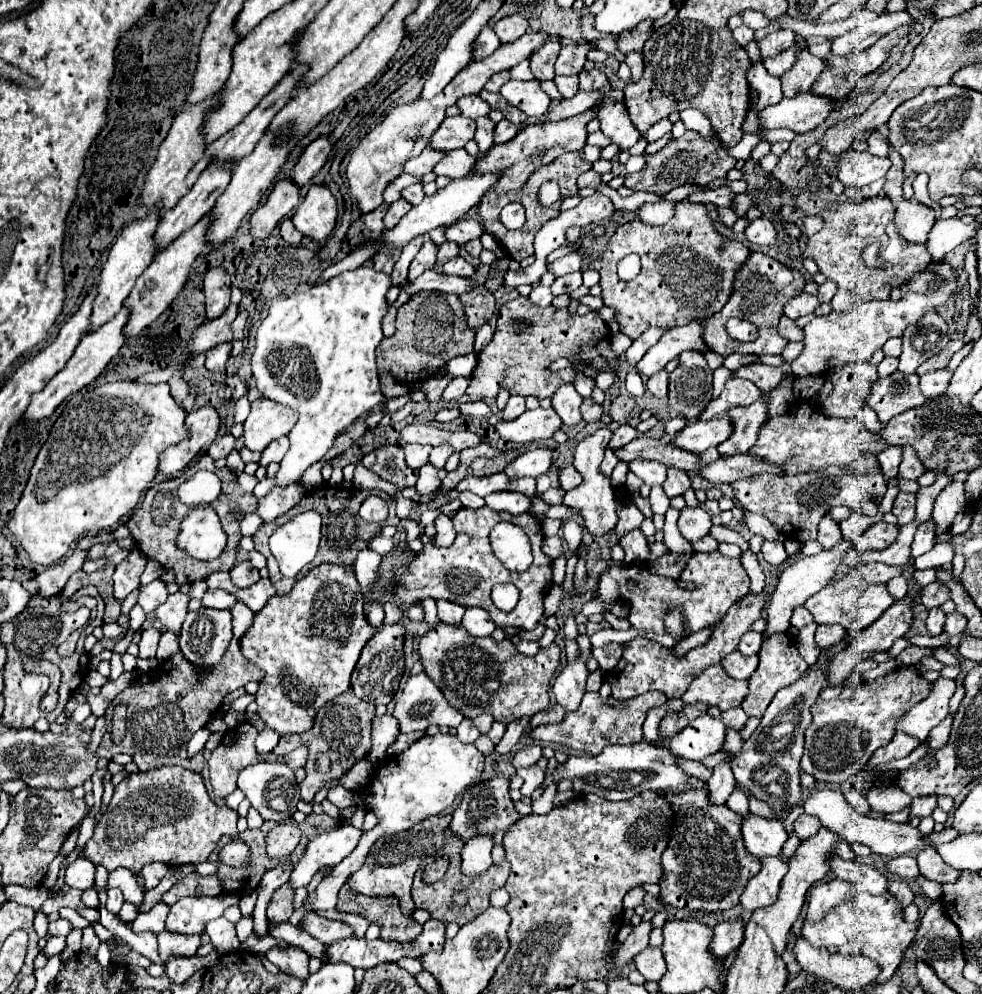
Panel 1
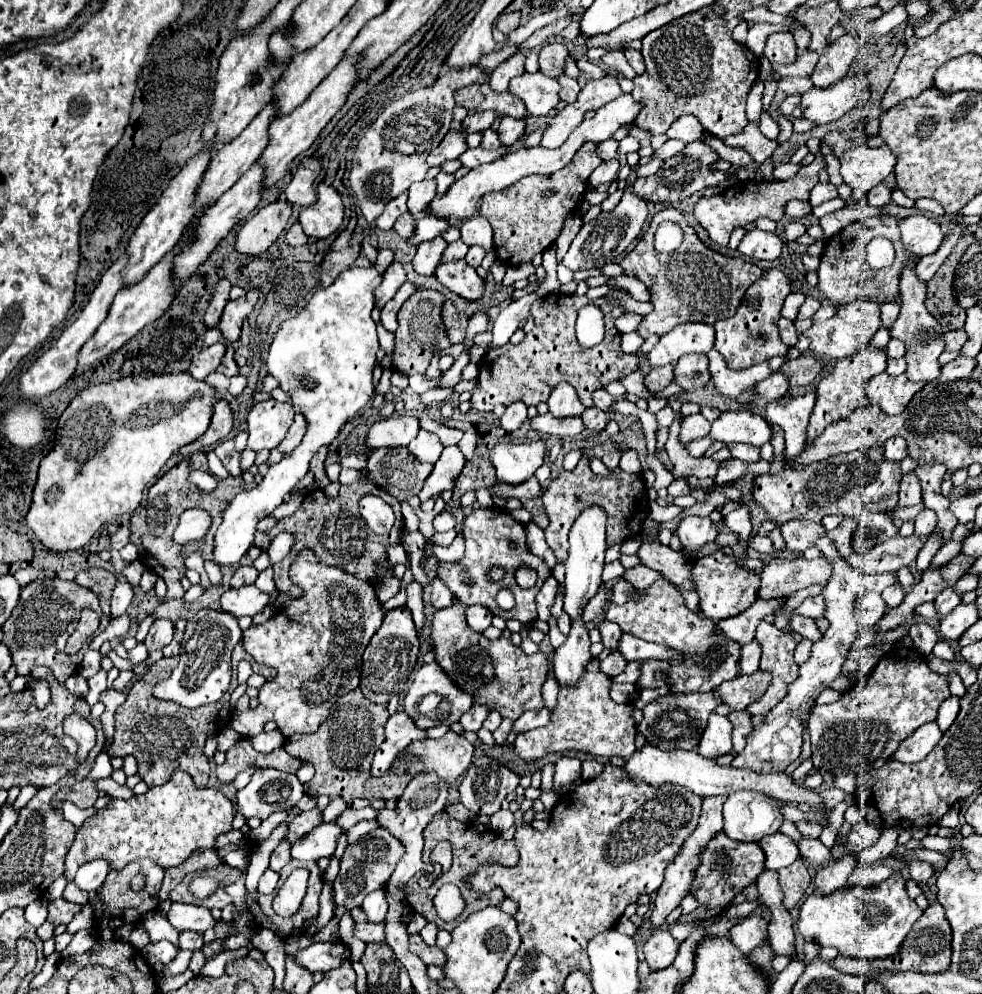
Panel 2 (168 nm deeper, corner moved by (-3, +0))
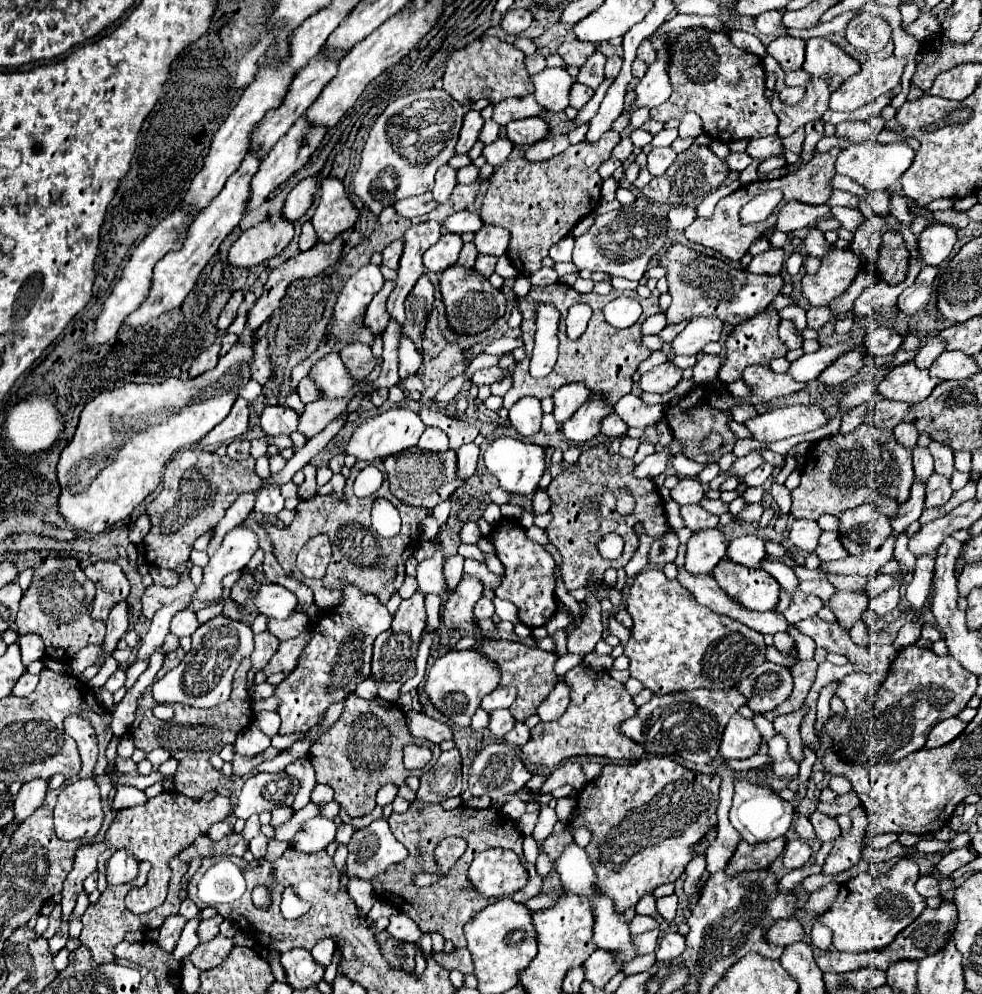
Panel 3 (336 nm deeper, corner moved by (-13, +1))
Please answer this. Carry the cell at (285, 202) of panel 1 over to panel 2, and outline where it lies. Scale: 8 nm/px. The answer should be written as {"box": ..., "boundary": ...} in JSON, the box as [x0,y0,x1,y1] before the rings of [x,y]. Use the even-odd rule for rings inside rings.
{"box":[237,200,291,254],"boundary":[[[275,200],[263,206],[255,216],[237,232],[237,250],[243,254],[261,254],[265,252],[281,234],[291,216],[291,204],[287,200]]]}

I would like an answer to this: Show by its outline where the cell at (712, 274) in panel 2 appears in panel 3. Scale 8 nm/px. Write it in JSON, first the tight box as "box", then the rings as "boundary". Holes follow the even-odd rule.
{"box":[659,245,783,325],"boundary":[[[671,245],[667,253],[663,253],[659,265],[667,269],[669,293],[673,297],[669,309],[665,311],[669,323],[679,323],[683,319],[695,317],[717,317],[725,323],[739,325],[761,313],[783,289],[781,277],[753,275],[739,267],[731,267],[721,259],[695,253],[685,245]]]}

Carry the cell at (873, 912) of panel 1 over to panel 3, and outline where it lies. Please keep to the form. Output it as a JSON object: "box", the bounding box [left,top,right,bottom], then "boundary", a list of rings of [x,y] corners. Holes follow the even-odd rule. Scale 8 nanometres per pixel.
{"box":[819,857,925,953],"boundary":[[[905,857],[885,875],[867,871],[843,883],[833,905],[819,917],[823,925],[831,927],[835,949],[859,953],[883,949],[885,945],[889,945],[897,937],[897,933],[913,923],[925,909],[925,899],[915,889],[917,879],[919,867],[915,859]]]}

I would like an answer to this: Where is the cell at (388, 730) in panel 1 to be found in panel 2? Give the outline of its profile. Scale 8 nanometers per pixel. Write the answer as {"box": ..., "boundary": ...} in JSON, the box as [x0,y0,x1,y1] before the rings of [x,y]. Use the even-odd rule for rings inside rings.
{"box":[371,712,425,778],"boundary":[[[405,712],[393,714],[385,724],[385,742],[375,752],[371,764],[371,778],[379,778],[387,772],[391,762],[399,756],[403,748],[407,748],[415,740],[423,740],[425,732],[419,730]]]}

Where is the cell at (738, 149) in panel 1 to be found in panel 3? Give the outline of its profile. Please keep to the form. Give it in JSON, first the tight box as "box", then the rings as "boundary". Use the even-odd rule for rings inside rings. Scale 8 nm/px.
{"box":[725,153,752,171],"boundary":[[[731,153],[725,163],[729,165],[731,171],[743,171],[749,163],[751,163],[752,158],[747,153]]]}

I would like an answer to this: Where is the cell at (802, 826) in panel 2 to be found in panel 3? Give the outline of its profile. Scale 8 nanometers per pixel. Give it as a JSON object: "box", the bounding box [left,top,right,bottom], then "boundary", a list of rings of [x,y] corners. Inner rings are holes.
{"box":[811,811,841,841],"boundary":[[[815,811],[811,817],[811,823],[815,827],[815,835],[819,841],[833,841],[839,837],[841,829],[839,829],[839,823],[835,821],[835,817],[829,817],[829,815],[823,815],[819,811]]]}

